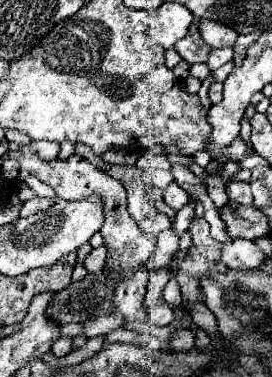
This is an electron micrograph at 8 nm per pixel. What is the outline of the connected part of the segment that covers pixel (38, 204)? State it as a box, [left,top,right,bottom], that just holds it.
[20,197,54,217]

